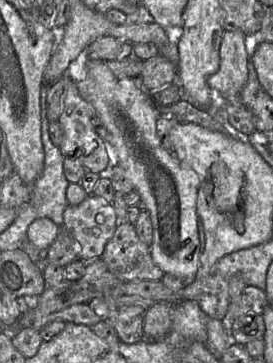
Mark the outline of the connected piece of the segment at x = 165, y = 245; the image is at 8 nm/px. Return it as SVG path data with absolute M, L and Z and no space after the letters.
M83 55L81 66L86 70L86 77L76 82L79 94L92 106L108 130L113 159L124 169L140 195L142 208L150 215L153 228L150 253L154 263L164 274L172 274L185 283L193 282L201 255L197 173L162 146L157 134L160 108L142 83L136 83L129 78L119 78L106 61L100 59L90 59Z

